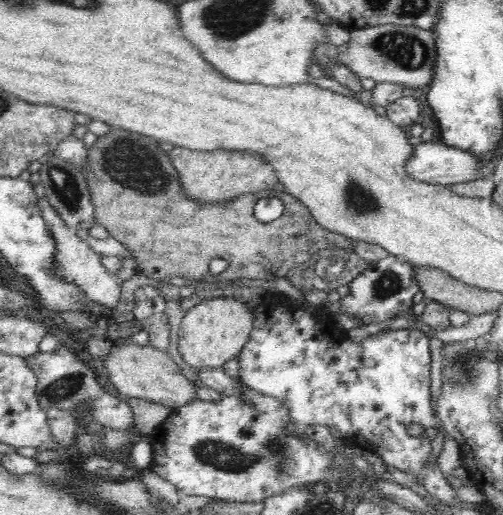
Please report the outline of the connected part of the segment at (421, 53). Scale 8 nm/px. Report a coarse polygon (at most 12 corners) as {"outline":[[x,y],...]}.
{"outline":[[351,29],[338,65],[358,79],[423,88],[435,66],[433,30]]}

